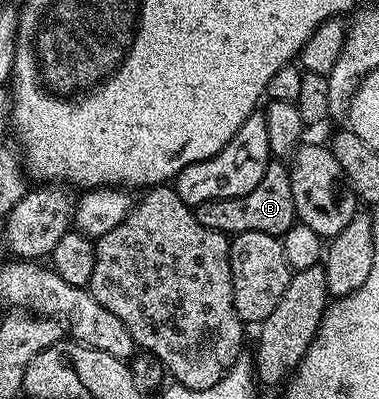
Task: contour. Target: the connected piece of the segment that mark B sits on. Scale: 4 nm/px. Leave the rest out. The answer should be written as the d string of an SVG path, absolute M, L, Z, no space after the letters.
M272 159L265 167L265 175L261 175L261 183L257 183L257 187L249 191L249 195L213 199L194 206L194 210L197 223L201 223L201 227L209 227L218 233L234 235L245 231L265 231L265 235L282 238L289 227L297 224L290 168L282 160Z

